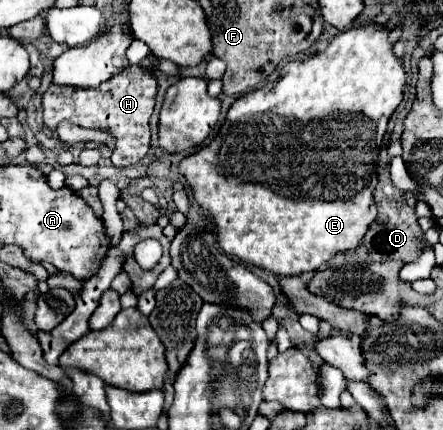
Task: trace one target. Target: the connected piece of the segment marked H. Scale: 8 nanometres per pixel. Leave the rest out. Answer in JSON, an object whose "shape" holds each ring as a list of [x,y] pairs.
{"shape":[[[131,65],[119,75],[113,75],[111,81],[91,89],[49,85],[49,89],[43,93],[43,123],[47,129],[55,131],[61,121],[73,121],[85,129],[103,129],[103,121],[111,121],[111,129],[117,139],[117,149],[111,155],[112,164],[127,167],[141,161],[149,151],[149,127],[145,121],[149,121],[153,113],[155,93],[157,83],[151,71],[139,65]]]}

